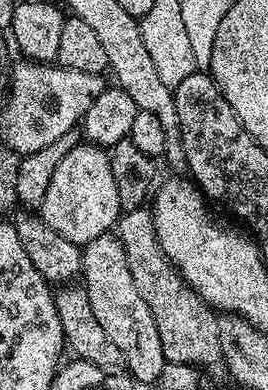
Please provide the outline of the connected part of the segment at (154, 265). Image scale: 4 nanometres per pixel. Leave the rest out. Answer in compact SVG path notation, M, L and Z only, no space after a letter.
M143 206L125 212L116 224L116 234L128 253L132 277L136 277L144 301L148 301L152 309L167 363L193 363L199 369L206 369L209 363L218 363L222 359L220 331L217 329L219 316L187 285L170 258L163 253L154 228L153 210Z

